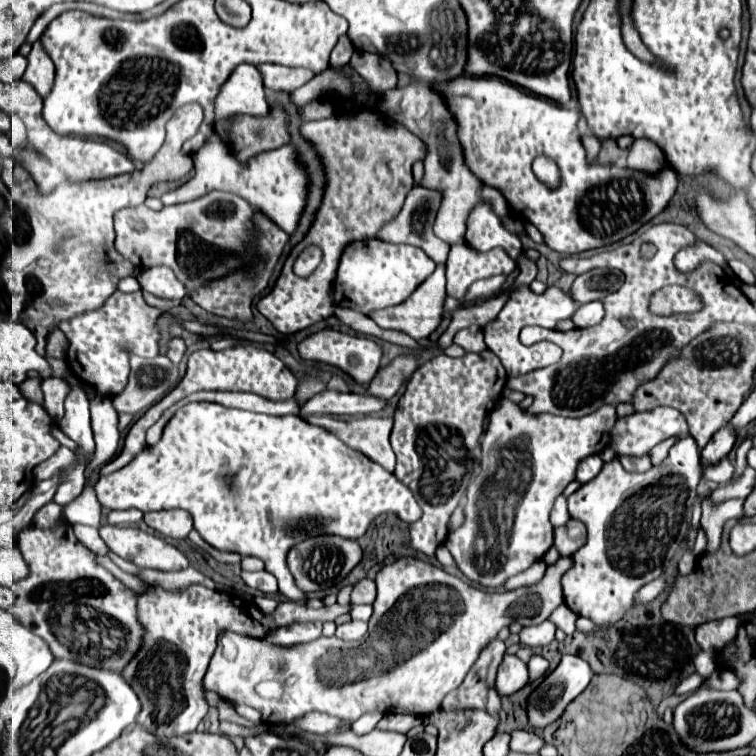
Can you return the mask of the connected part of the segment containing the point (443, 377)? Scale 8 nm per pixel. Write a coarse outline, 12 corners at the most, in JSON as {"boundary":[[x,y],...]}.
{"boundary":[[489,349],[441,353],[397,403],[395,477],[445,541],[507,373]]}

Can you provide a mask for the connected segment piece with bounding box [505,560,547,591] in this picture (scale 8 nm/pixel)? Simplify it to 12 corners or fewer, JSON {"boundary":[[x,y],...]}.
{"boundary":[[543,560],[533,563],[521,575],[511,577],[505,589],[538,583],[547,565]]}

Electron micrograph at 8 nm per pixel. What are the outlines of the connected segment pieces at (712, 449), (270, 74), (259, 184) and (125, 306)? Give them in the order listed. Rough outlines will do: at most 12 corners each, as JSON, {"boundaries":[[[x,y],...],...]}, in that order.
{"boundaries":[[[719,429],[701,449],[701,465],[717,465],[735,447],[735,431]],[[259,67],[265,87],[293,93],[315,77],[309,69]],[[213,133],[193,155],[195,177],[163,205],[211,191],[243,197],[293,233],[307,175],[285,145],[247,165]],[[141,295],[103,307],[59,323],[67,363],[111,397],[129,355],[155,357],[157,319]]]}

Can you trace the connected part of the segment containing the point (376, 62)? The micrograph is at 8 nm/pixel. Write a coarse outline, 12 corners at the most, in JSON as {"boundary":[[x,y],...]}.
{"boundary":[[375,53],[349,65],[375,91],[397,85],[393,65]]}

